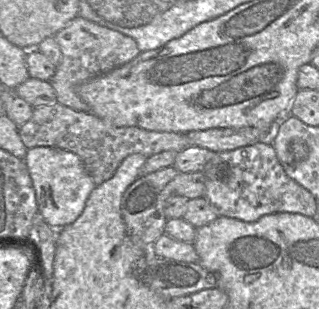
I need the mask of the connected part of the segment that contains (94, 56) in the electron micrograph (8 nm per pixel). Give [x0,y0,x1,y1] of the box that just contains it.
[49,16,141,113]

